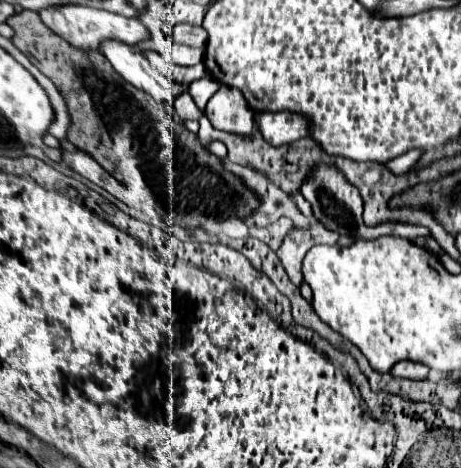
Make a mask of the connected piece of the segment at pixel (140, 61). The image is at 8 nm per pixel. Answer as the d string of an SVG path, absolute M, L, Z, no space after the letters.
M107 39L101 43L101 53L109 59L115 71L123 75L123 79L149 93L157 103L173 101L177 95L187 91L187 87L179 87L179 83L171 83L165 75L155 73L139 47Z

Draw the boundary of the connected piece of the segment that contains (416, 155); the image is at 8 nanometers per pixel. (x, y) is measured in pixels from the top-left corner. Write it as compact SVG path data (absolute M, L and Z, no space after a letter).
M415 149L415 151L407 151L407 153L403 153L403 155L395 157L395 159L391 159L391 161L389 161L389 163L391 163L391 171L399 171L399 173L403 173L403 171L411 169L413 163L417 163L417 161L421 159L423 153L425 153L425 151Z

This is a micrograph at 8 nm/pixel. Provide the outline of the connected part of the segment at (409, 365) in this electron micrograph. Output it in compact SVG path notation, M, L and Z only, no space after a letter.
M399 361L391 373L395 377L405 377L405 379L425 379L429 369L425 371L425 365L423 363L415 363L415 361Z

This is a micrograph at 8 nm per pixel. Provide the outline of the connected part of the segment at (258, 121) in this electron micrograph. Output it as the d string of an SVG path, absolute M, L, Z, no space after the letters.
M291 111L259 113L255 115L255 127L271 145L287 145L297 139L309 137L311 133L311 121L305 115Z

